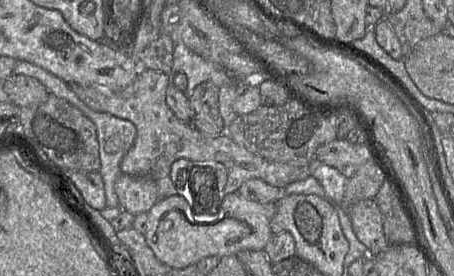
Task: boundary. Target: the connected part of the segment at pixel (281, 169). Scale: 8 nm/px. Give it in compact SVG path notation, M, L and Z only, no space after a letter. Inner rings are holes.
M141 69L137 78L124 90L112 91L103 85L84 86L68 83L77 97L90 109L96 112L111 114L117 118L131 121L136 127L136 137L132 147L121 160L121 172L134 177L151 178L157 185L158 201L174 195L182 195L192 206L191 180L194 177L210 172L210 169L198 169L182 178L179 170L178 185L171 179L173 163L178 159L192 161L215 161L221 163L227 171L227 182L219 192L218 210L226 194L236 193L240 186L250 179L261 179L264 182L284 189L290 183L310 176L310 161L271 162L261 158L238 145L226 132L220 135L208 135L195 129L191 124L178 119L166 104L166 90L171 76L153 69Z

